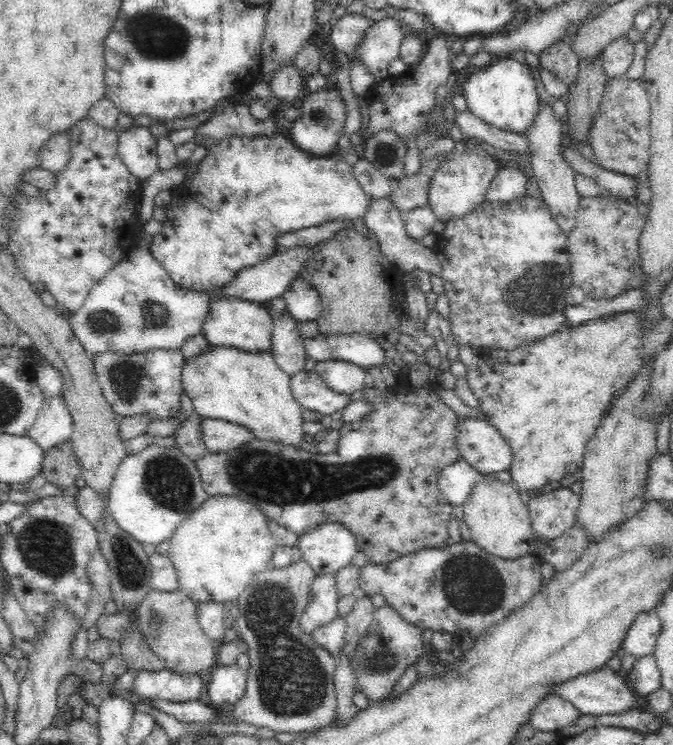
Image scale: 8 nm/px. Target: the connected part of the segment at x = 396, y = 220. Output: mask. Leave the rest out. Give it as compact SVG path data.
M389 194L383 198L373 198L368 203L367 211L364 216L361 216L361 220L366 224L370 232L375 233L374 237L379 242L379 247L386 263L390 262L396 267L402 268L405 272L409 272L411 269L422 269L428 272L428 274L439 276L441 266L434 251L422 245L419 239L413 239L408 236L404 228L402 215L395 207L391 194Z

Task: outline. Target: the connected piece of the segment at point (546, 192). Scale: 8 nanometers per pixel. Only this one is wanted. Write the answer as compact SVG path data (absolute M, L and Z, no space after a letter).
M550 105L540 106L540 112L534 116L534 122L522 136L526 136L532 145L532 156L529 157L532 174L541 190L541 197L549 206L554 220L564 234L568 234L575 225L580 195L575 187L575 172L569 168L561 155L562 136L566 134L565 125L552 112Z

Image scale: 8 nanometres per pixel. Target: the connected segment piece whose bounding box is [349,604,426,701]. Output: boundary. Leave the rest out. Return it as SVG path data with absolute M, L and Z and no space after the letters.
M385 604L377 608L368 632L349 656L357 692L365 694L369 701L384 699L398 684L398 679L406 668L420 660L420 656L426 651L422 631L404 620L392 606Z

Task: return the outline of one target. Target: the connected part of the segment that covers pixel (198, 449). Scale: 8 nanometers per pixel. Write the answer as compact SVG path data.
M196 414L195 417L182 420L175 434L176 448L180 449L193 462L208 452L204 445L204 439L202 439L202 429L200 429L202 428L202 418Z

